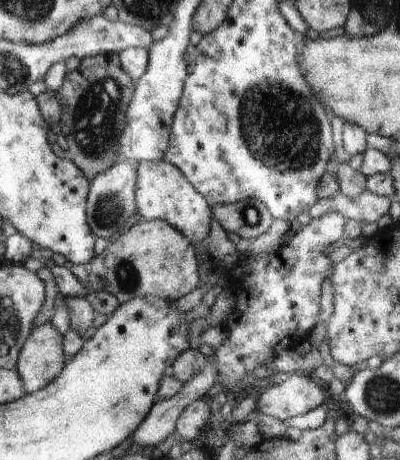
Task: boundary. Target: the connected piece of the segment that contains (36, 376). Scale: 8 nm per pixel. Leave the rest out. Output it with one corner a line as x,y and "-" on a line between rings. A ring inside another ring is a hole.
53,322
39,326
29,337
17,368
24,378
27,395
51,385
68,368
65,337

